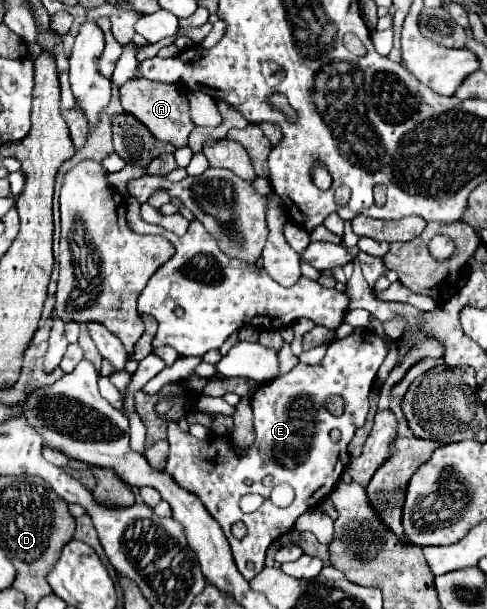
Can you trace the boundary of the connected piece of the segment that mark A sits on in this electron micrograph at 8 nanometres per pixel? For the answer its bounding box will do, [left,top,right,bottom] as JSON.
[120,78,194,148]

